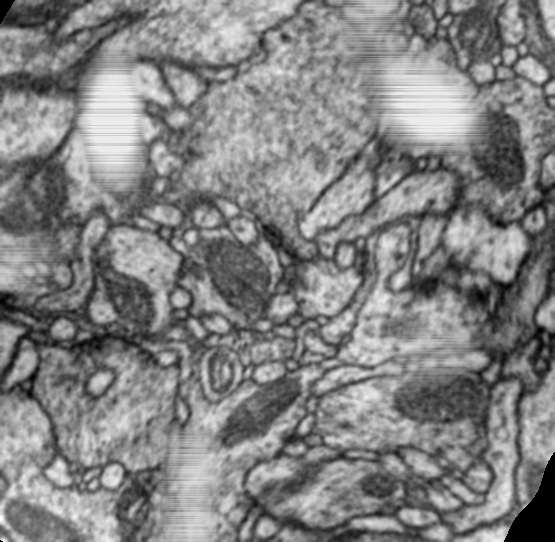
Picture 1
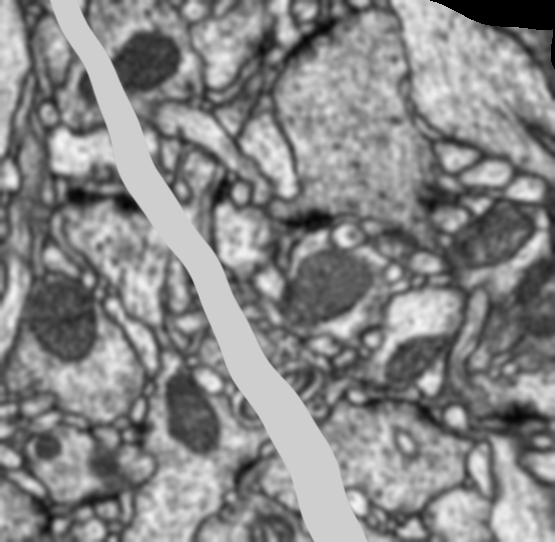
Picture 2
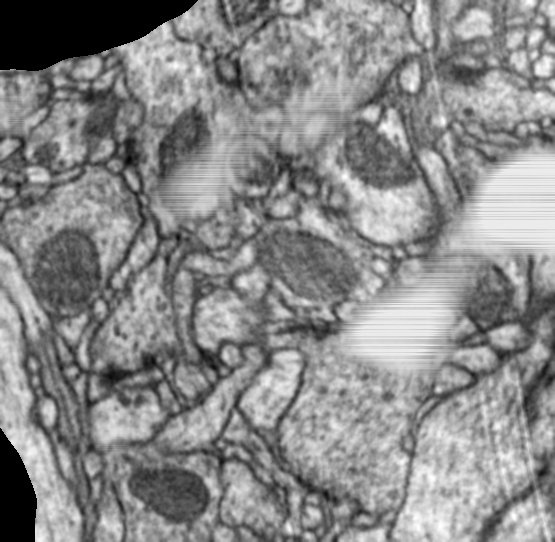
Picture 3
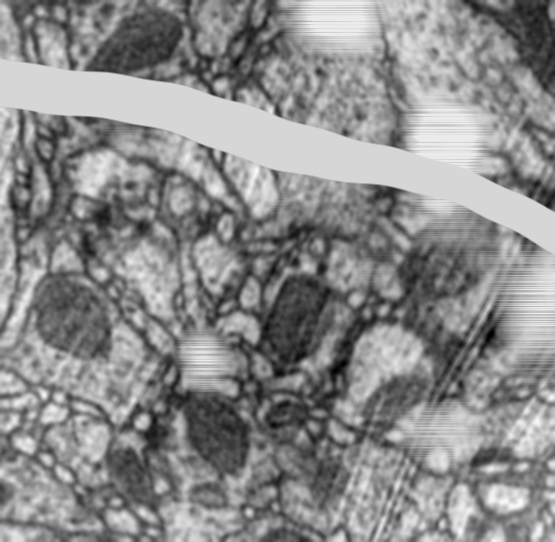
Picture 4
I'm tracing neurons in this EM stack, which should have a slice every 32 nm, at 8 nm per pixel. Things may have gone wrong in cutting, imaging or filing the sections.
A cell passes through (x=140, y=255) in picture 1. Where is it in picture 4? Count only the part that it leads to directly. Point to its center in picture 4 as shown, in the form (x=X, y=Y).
(x=389, y=379)

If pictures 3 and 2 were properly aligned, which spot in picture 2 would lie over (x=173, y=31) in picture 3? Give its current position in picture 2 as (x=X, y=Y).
(x=195, y=532)

